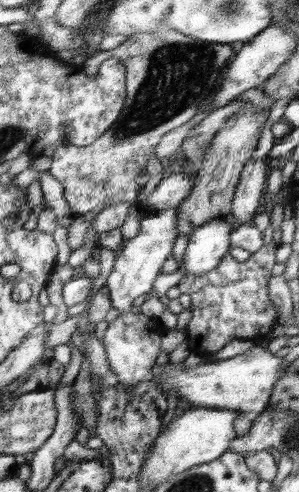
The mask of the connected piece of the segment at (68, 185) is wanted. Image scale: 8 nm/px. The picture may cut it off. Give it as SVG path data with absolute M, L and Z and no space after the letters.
M160 24L154 32L130 35L119 47L106 51L106 55L122 60L126 68L126 105L118 121L87 147L58 146L49 169L49 174L62 184L63 198L76 216L121 201L138 201L136 197L142 193L136 177L144 171L154 147L170 129L184 125L206 107L234 51L231 45L193 39L168 24Z

